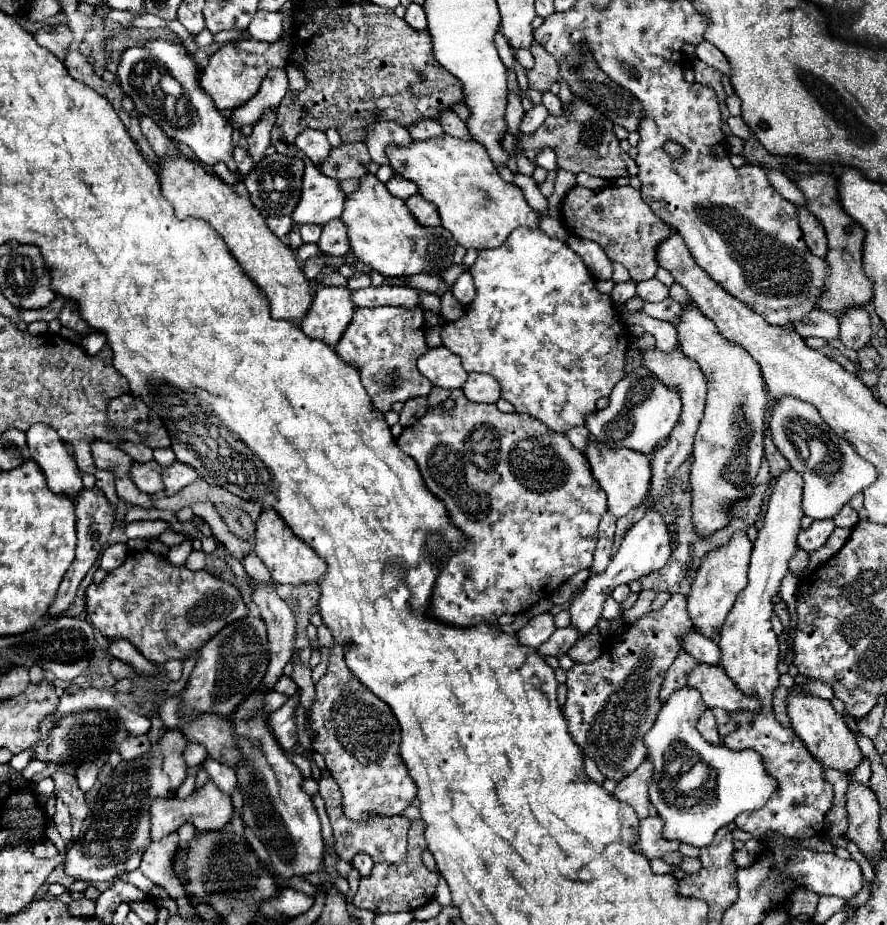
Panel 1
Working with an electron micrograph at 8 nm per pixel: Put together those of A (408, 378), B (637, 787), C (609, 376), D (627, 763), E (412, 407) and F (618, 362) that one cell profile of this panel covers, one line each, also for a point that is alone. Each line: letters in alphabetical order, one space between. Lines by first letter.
A
B
C F
D
E

